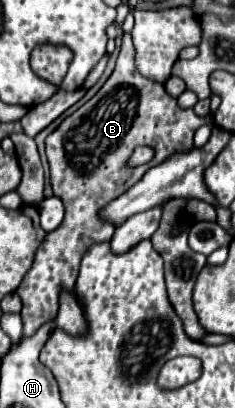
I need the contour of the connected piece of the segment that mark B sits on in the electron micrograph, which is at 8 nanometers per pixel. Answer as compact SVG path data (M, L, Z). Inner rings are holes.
M130 35L122 37L122 49L116 61L116 69L114 73L108 77L108 81L102 85L102 89L90 99L86 101L78 111L74 111L70 117L66 117L60 127L48 135L46 139L46 157L50 163L50 183L54 189L54 195L62 199L64 207L66 207L66 215L64 221L58 229L46 233L44 241L40 243L36 255L34 255L34 263L30 267L30 271L26 273L26 277L22 279L20 287L18 287L18 295L22 297L22 321L24 321L24 335L32 335L42 323L54 319L58 315L58 293L60 287L70 289L74 293L74 283L76 283L76 275L78 275L78 267L80 261L86 253L86 249L90 249L94 243L104 243L112 239L114 227L110 227L110 223L98 223L98 211L102 209L102 205L110 203L110 199L116 199L118 195L122 195L124 191L128 191L136 181L140 181L144 177L144 173L150 167L156 167L160 163L164 163L168 157L176 155L176 153L188 153L194 143L194 131L204 125L210 119L198 117L194 113L194 109L180 109L176 99L172 95L166 93L164 83L156 83L144 75L138 73L136 65L134 65L134 45ZM138 145L150 145L154 147L156 155L150 161L150 165L142 165L142 167L126 167L128 157L132 155L134 147Z

